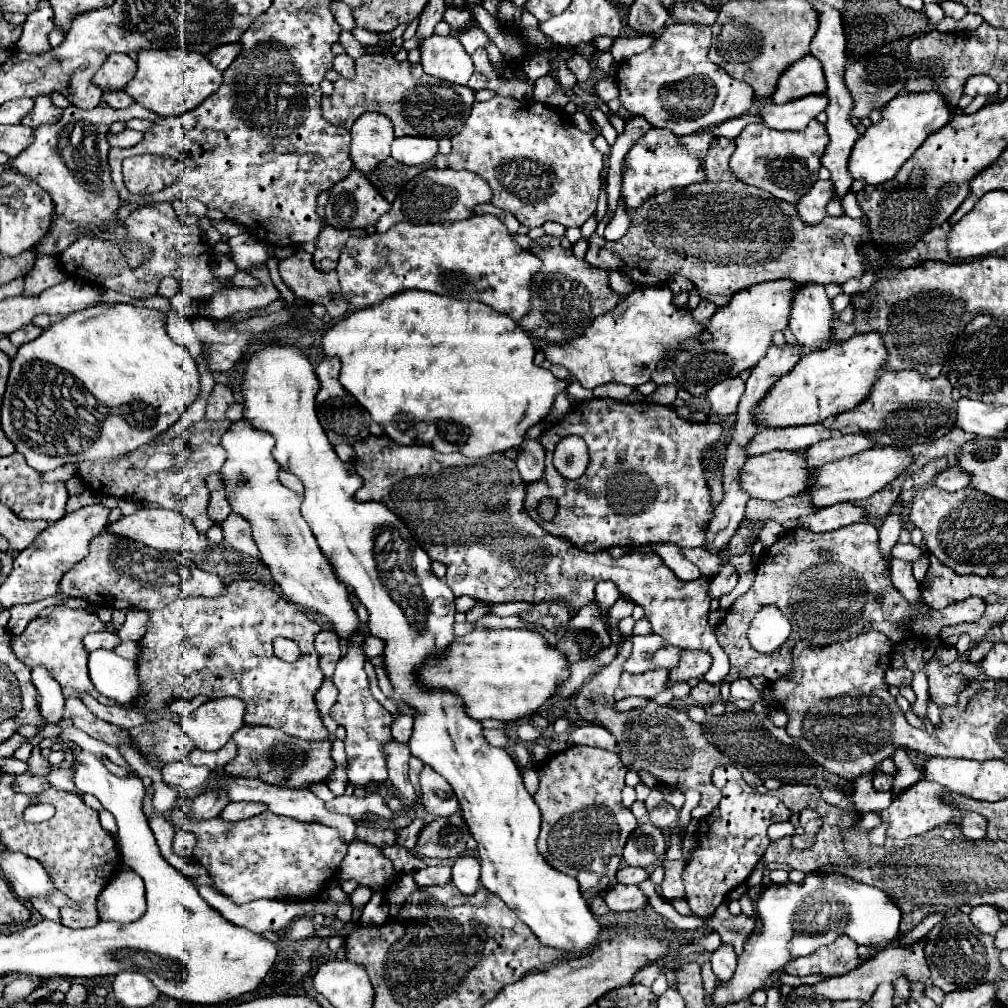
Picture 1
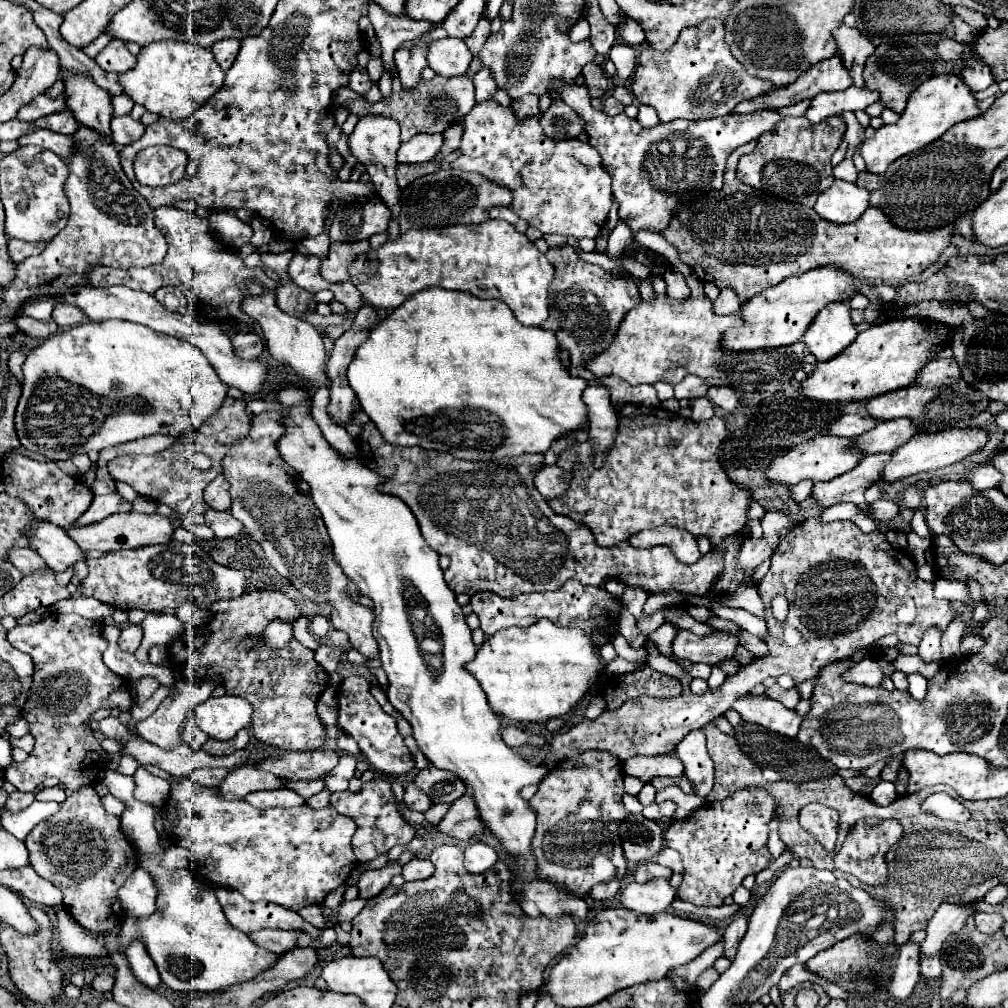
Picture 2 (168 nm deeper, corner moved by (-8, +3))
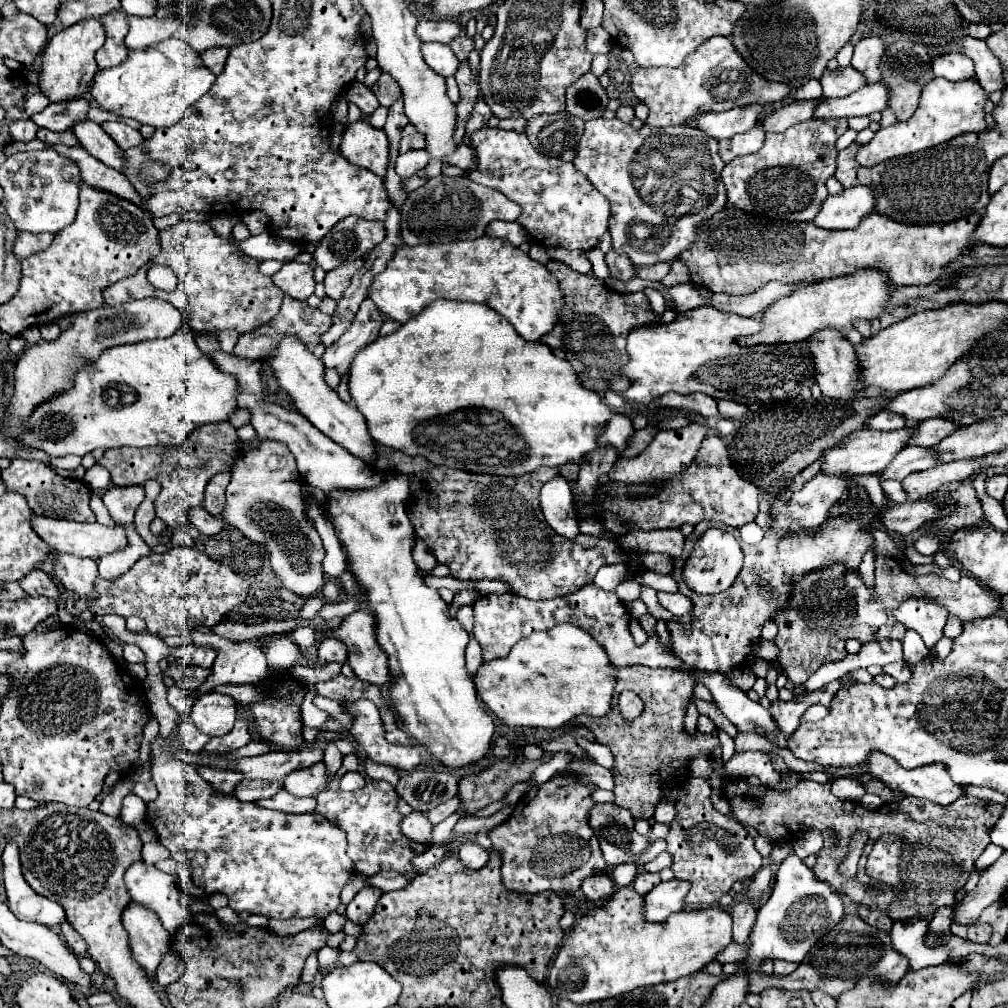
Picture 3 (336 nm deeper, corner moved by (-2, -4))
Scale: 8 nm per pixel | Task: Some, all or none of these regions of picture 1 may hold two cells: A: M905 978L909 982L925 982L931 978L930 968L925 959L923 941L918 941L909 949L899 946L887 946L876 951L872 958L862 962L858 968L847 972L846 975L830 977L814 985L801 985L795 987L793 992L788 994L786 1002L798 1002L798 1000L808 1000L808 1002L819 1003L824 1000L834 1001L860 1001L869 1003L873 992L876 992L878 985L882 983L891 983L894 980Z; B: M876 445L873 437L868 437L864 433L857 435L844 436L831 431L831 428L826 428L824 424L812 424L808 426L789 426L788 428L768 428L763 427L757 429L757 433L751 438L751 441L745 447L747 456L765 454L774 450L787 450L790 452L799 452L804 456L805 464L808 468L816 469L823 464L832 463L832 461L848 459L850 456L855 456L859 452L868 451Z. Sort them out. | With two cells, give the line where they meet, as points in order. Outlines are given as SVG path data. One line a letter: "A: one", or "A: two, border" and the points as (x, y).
A: one
B: two, border (834, 432), (830, 437), (798, 451)

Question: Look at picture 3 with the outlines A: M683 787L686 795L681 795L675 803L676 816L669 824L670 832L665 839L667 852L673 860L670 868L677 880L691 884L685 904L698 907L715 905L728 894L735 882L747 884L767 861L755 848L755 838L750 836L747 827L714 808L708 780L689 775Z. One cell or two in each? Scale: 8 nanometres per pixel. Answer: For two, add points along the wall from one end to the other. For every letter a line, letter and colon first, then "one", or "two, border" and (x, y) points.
A: one

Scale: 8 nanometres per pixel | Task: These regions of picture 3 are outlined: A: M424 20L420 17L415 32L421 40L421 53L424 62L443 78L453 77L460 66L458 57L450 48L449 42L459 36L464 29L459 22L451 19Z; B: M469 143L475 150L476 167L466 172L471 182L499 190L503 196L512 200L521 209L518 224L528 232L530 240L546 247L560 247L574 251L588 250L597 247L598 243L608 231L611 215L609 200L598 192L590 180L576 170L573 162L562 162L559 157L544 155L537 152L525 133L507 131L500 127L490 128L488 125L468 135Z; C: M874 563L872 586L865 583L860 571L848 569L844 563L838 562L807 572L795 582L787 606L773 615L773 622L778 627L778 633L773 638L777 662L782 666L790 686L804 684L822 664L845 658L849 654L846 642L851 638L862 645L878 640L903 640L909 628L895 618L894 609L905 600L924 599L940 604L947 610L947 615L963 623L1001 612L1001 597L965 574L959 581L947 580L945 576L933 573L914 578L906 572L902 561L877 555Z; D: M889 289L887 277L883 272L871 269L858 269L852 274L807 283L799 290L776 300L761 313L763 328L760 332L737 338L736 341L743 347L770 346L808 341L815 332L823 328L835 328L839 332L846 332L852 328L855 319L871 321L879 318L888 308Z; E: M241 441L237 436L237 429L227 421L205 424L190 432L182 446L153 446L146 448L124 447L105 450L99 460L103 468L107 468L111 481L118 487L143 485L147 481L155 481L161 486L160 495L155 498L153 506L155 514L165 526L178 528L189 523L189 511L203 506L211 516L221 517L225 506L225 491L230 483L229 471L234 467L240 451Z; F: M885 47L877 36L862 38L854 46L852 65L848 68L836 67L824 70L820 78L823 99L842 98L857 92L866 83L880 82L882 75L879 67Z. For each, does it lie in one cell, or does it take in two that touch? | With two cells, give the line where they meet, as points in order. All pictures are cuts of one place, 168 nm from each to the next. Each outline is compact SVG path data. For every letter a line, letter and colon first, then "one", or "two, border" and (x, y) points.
A: two, border (421, 43), (438, 41), (448, 44)
B: one
C: one
D: one
E: two, border (228, 472), (223, 471), (216, 474), (206, 484), (203, 492), (203, 505)
F: two, border (850, 67), (857, 69), (865, 77), (866, 82)

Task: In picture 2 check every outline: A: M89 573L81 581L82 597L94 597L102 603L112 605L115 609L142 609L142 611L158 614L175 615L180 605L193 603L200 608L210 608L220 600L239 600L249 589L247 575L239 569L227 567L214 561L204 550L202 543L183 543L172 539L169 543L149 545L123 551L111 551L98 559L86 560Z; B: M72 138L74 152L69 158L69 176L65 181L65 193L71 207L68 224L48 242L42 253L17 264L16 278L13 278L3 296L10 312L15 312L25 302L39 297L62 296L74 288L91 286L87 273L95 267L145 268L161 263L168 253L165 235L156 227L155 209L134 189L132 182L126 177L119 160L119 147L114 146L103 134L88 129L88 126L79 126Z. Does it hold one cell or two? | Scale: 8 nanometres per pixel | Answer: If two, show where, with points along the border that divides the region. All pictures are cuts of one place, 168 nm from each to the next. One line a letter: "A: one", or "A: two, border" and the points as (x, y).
A: one
B: one

